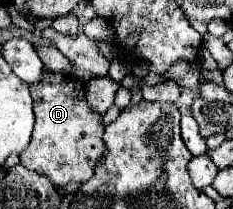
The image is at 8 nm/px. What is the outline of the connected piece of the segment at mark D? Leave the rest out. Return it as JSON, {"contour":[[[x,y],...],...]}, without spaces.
{"contour":[[[43,71],[39,83],[31,85],[35,129],[29,147],[19,155],[19,163],[39,175],[47,175],[53,185],[71,181],[85,183],[93,177],[93,169],[105,151],[103,115],[91,109],[85,97],[85,83],[67,75]]]}

